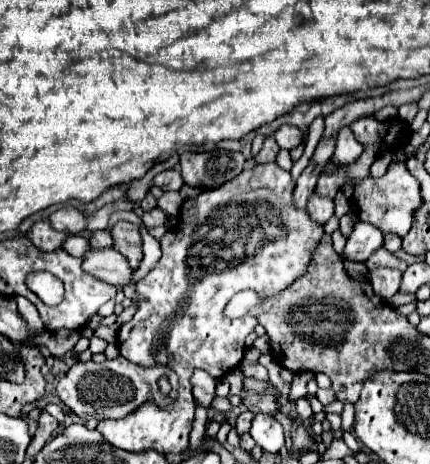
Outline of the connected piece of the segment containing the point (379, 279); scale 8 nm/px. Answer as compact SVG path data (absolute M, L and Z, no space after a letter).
M373 269L371 271L371 287L387 303L399 291L399 283L401 283L401 271L397 269Z

